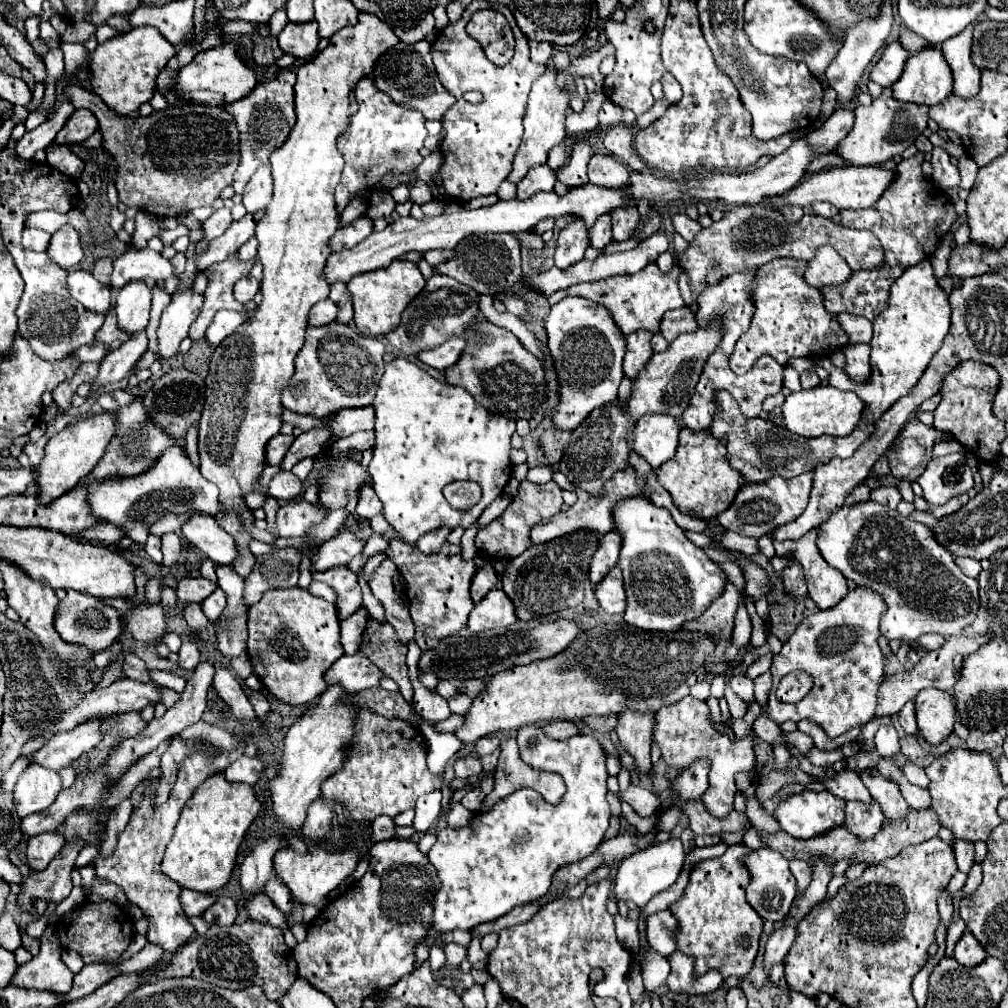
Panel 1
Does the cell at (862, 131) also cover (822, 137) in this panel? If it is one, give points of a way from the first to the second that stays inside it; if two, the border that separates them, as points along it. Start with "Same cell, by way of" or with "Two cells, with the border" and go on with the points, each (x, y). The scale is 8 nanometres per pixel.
Two cells, with the border (834, 151), (835, 148), (838, 146), (838, 143), (840, 143), (842, 139), (846, 138), (846, 135), (850, 133), (852, 127), (854, 126), (854, 107)

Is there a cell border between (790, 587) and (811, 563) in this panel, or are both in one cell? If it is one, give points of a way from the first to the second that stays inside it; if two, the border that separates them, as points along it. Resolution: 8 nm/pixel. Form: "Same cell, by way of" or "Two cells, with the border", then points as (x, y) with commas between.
Two cells, with the border (789, 560), (793, 560), (794, 563), (800, 564), (802, 566), (805, 575), (805, 586), (807, 586), (807, 596)

